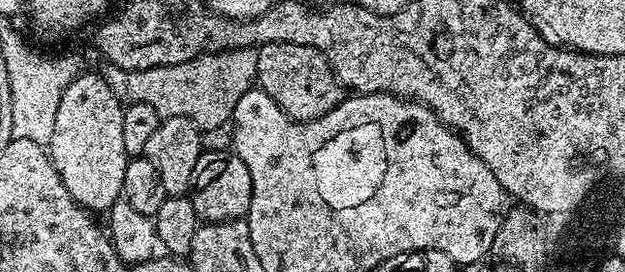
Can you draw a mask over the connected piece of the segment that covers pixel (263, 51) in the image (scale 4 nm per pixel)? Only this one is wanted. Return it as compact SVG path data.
M267 43L257 49L256 84L295 122L314 121L327 115L343 100L341 80L315 47L299 43Z

